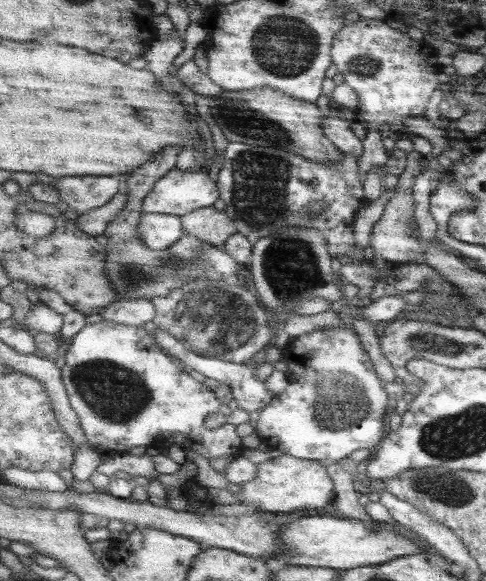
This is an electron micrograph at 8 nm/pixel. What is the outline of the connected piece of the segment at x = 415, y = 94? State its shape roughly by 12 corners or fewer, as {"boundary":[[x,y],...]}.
{"boundary":[[387,21],[341,29],[333,63],[369,123],[361,181],[389,123],[425,117],[441,57]]}

